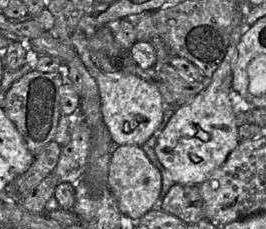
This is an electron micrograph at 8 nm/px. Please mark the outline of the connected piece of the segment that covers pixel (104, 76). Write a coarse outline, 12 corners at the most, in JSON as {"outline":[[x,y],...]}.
{"outline":[[89,38],[71,44],[98,84],[103,121],[116,146],[143,146],[161,124],[157,86],[103,72]]}

